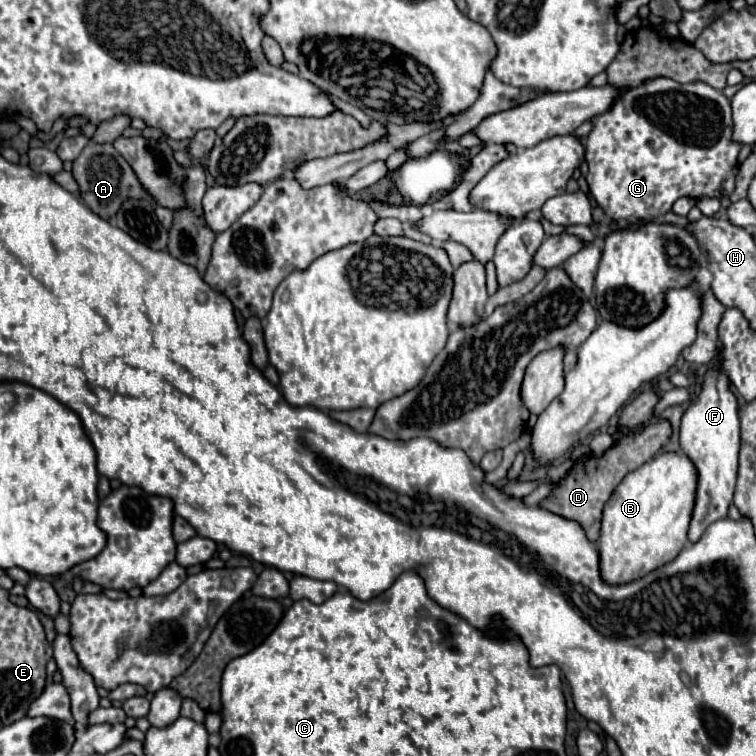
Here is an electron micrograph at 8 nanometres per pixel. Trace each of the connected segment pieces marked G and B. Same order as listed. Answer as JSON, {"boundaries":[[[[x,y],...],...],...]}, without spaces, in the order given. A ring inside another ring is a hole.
{"boundaries":[[[[658,76],[658,78],[648,78],[644,80],[640,86],[624,86],[620,88],[620,94],[616,96],[614,104],[610,106],[610,110],[606,110],[604,114],[598,114],[592,118],[592,132],[588,134],[586,138],[586,162],[590,166],[588,170],[588,186],[590,186],[590,192],[594,196],[594,200],[604,208],[606,216],[612,218],[612,220],[626,220],[630,216],[636,216],[636,218],[662,218],[666,212],[670,212],[672,204],[682,198],[682,196],[688,196],[688,198],[712,198],[712,196],[720,196],[720,194],[730,194],[732,192],[732,186],[734,186],[734,178],[736,178],[736,162],[738,162],[738,152],[742,146],[736,146],[736,142],[732,142],[732,114],[730,114],[730,100],[716,88],[696,80],[696,82],[690,82],[690,84],[680,84],[672,78],[666,78],[666,76]]],[[[662,452],[640,468],[628,472],[618,488],[612,492],[604,506],[602,534],[598,540],[600,550],[600,572],[608,584],[624,584],[646,576],[648,572],[672,562],[688,542],[688,526],[696,502],[698,472],[694,462],[684,452]]]]}

